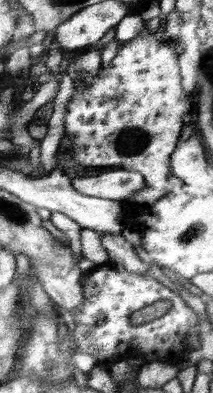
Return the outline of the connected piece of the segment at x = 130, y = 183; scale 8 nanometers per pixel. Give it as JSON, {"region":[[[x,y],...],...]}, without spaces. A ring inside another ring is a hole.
{"region":[[[102,168],[94,176],[72,179],[76,191],[90,197],[129,200],[145,186],[145,179],[134,169]]]}

